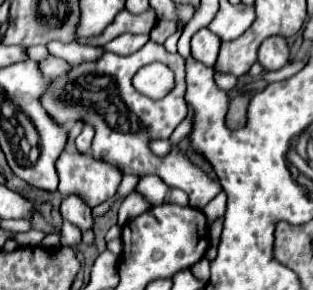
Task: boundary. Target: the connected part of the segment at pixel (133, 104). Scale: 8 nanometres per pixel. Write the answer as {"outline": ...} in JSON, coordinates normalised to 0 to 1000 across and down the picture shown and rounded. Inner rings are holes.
{"outline":[[[470,141],[425,190],[387,197],[335,176],[304,210],[272,210],[220,231],[208,259],[163,272],[150,314],[131,328],[125,348],[150,397],[163,397],[163,410],[176,410],[176,424],[188,424],[201,445],[246,417],[265,417],[272,431],[291,431],[304,445],[297,472],[304,548],[355,562],[393,603],[431,610],[502,603],[540,645],[585,652],[610,686],[610,714],[636,714],[645,724],[706,659],[700,624],[629,579],[604,548],[597,524],[581,521],[569,500],[556,500],[527,541],[489,534],[470,500],[476,472],[540,479],[559,438],[591,410],[597,362],[585,328],[591,328],[591,203],[572,183],[565,190],[534,183],[521,155]],[[489,210],[527,217],[559,252],[559,307],[508,348],[457,334],[419,293],[419,266],[438,252],[438,238]]]}

